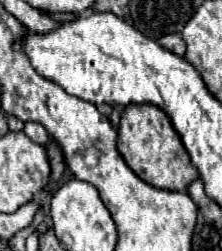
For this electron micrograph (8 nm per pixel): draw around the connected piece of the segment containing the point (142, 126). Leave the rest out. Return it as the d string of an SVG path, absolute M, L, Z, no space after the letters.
M130 104L124 108L118 126L118 152L138 178L156 188L186 192L190 182L198 178L198 170L190 162L170 118L154 104Z

